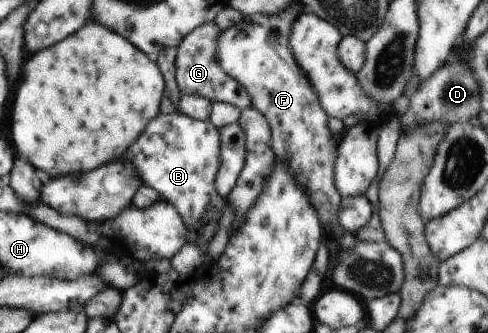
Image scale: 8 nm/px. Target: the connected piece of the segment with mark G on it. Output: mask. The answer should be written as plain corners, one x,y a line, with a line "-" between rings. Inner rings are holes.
211,22
197,27
181,41
176,48
176,81
180,91
185,95
201,95
213,104
229,103
243,110
252,104
249,93
216,61
216,36
222,32
215,22

